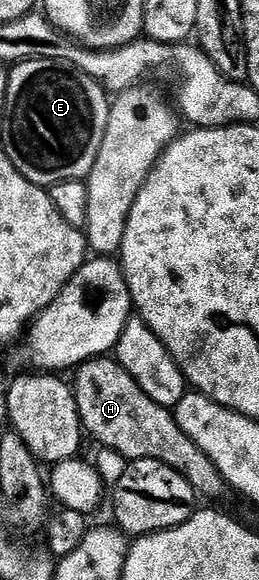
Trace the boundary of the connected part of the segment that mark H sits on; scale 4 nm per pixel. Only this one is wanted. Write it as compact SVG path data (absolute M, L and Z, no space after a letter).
M97 358L75 369L76 405L83 431L88 432L104 448L125 456L125 461L157 460L182 474L201 497L216 500L222 489L220 471L214 462L178 426L169 409L158 406L121 364L112 358Z

